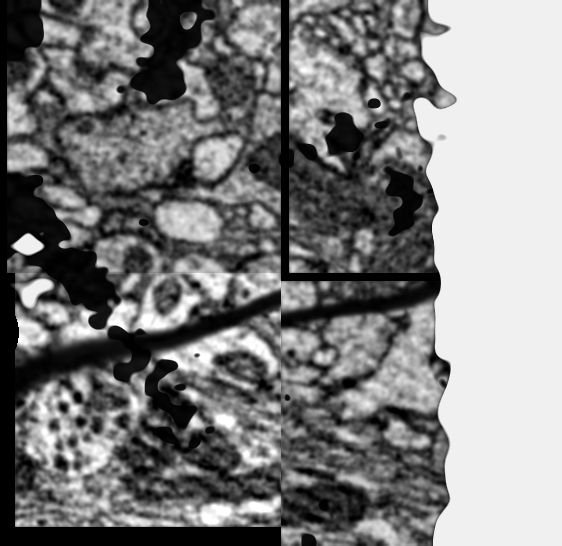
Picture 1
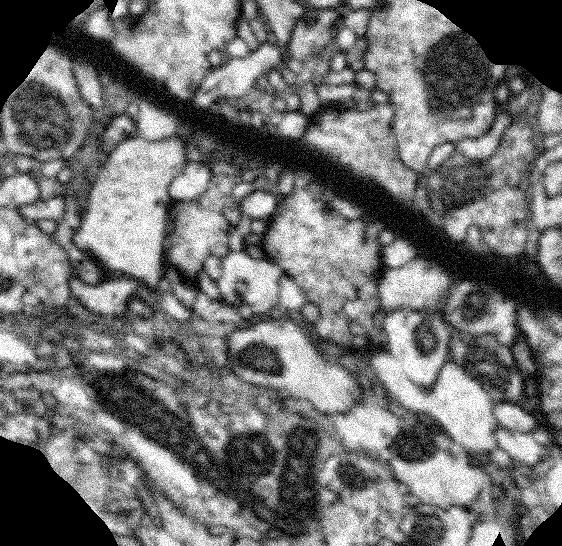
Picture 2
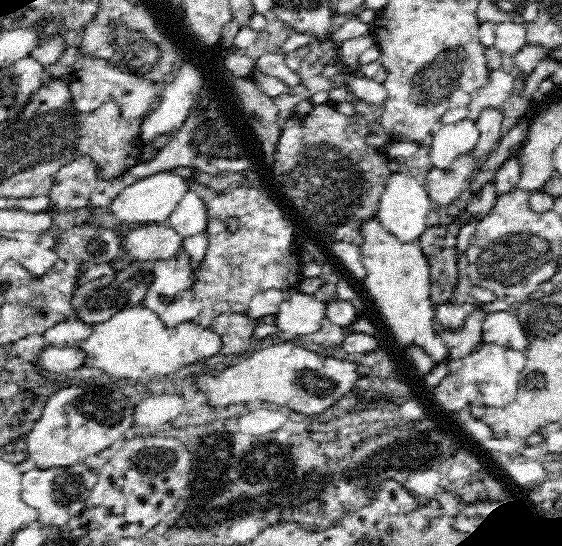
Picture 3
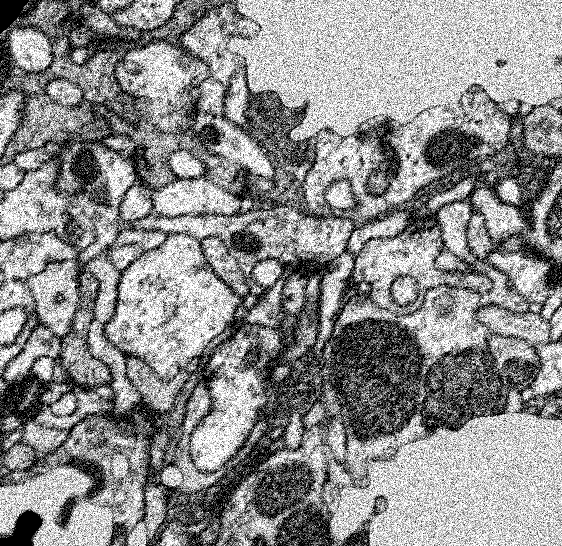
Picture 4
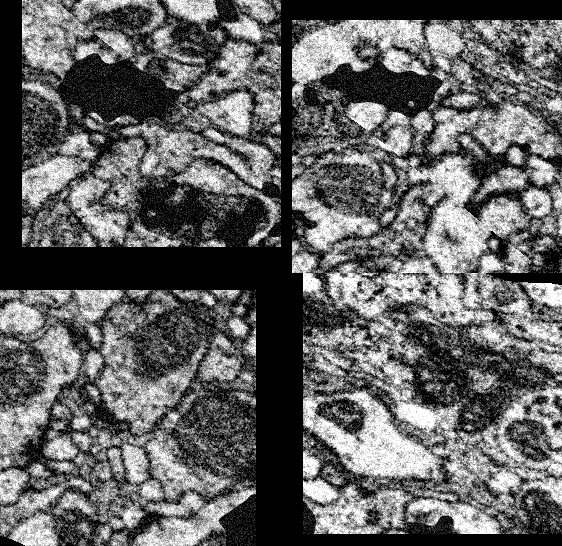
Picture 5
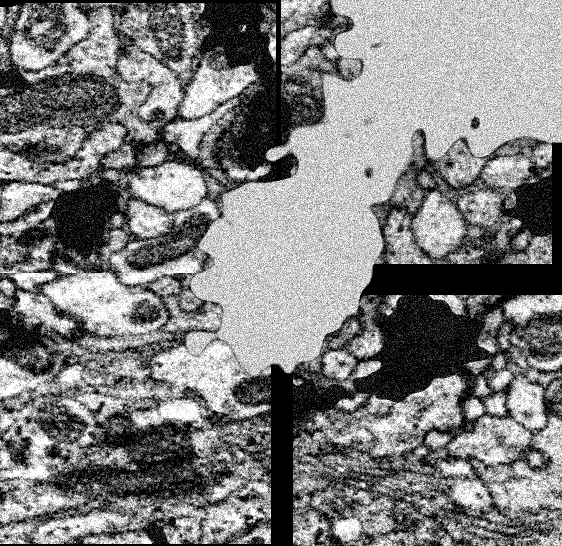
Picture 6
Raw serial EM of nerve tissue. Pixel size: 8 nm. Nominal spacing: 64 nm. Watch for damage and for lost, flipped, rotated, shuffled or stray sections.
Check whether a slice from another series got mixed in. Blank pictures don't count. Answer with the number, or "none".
4

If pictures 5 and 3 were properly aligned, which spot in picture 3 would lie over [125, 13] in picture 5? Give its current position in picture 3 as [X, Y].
[152, 275]

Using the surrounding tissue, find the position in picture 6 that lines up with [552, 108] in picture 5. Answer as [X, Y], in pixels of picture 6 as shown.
[349, 459]

